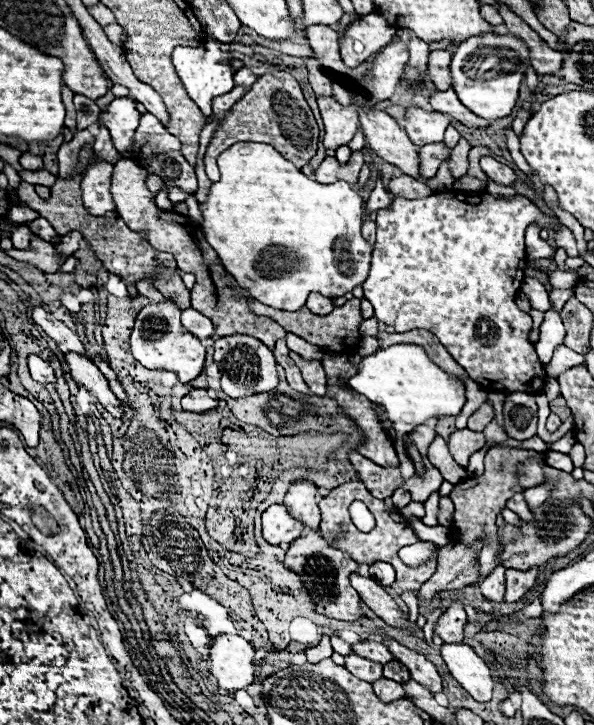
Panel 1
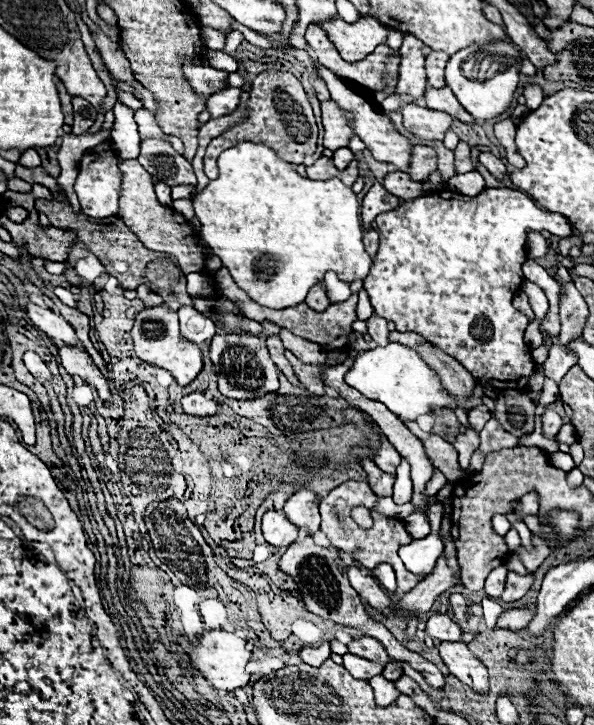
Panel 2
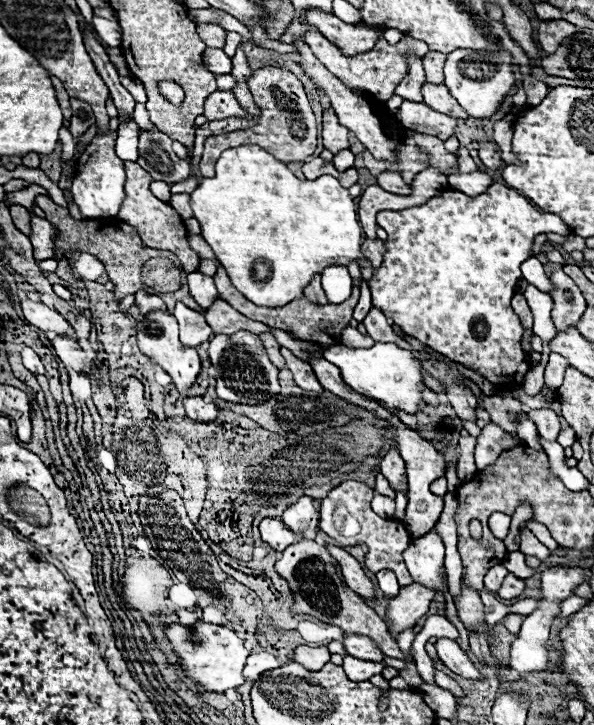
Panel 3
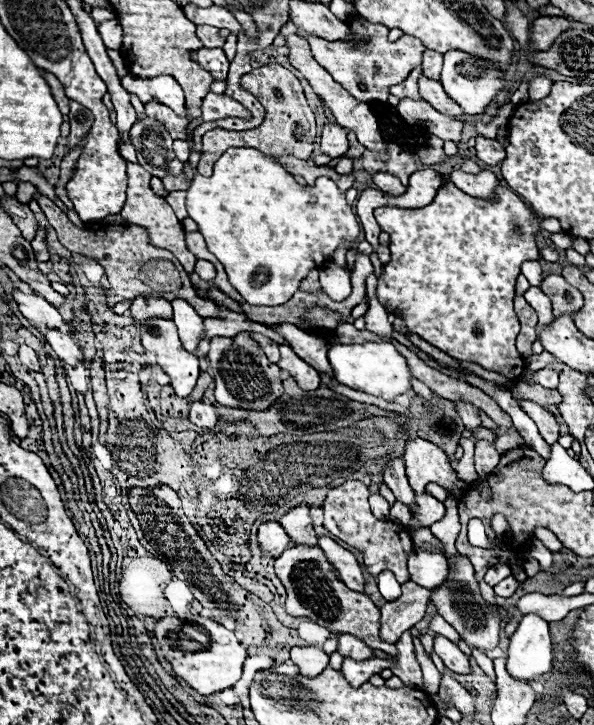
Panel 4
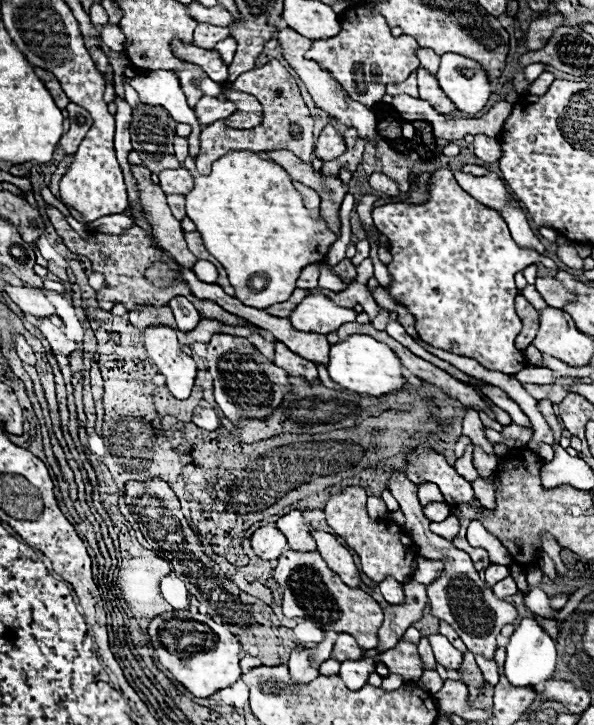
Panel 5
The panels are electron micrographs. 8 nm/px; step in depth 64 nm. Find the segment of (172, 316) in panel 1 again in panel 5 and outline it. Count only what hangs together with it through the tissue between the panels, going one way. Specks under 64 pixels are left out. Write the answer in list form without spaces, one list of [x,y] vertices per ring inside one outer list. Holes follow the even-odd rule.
[[[148,328],[144,336],[148,358],[166,378],[166,388],[174,398],[186,400],[194,386],[196,362],[182,352],[172,328]]]

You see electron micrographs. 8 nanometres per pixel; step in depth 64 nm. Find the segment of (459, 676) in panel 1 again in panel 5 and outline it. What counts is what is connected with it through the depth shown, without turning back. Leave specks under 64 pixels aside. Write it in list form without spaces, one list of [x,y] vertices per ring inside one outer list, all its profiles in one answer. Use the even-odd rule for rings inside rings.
[[[430,634],[428,642],[434,650],[436,662],[446,670],[456,670],[462,664],[462,652],[458,652],[442,634]]]

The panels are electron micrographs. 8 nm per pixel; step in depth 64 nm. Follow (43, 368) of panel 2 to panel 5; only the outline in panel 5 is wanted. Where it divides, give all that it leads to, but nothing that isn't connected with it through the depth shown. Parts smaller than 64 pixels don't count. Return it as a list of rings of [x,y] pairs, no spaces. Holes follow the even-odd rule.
[[[14,334],[14,350],[16,350],[18,358],[20,358],[24,364],[32,364],[32,366],[36,364],[34,352],[32,352],[32,348],[26,344],[24,336],[20,336],[20,334]]]

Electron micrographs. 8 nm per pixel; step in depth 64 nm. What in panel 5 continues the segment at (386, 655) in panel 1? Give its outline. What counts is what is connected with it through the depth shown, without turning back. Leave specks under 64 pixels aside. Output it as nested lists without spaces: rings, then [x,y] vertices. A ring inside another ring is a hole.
[[[338,634],[334,648],[332,648],[332,658],[334,660],[360,660],[362,658],[362,648],[358,648],[358,644],[354,644],[354,638],[348,634]]]

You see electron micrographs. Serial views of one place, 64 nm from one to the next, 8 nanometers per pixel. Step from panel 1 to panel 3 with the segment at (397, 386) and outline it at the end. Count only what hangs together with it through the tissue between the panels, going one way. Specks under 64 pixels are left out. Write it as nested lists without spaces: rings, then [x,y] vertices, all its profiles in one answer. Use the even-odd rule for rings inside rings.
[[[376,342],[370,348],[348,348],[344,344],[336,344],[324,350],[324,358],[340,368],[342,380],[356,392],[384,400],[390,408],[402,408],[410,414],[420,410],[422,402],[422,374],[420,362],[412,356],[412,352],[400,348],[394,342]]]

